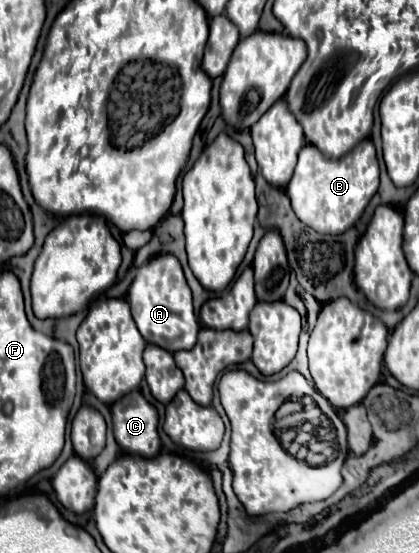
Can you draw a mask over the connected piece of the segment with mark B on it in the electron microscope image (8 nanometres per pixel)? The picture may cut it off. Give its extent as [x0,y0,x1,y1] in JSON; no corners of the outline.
[287,140,379,234]

